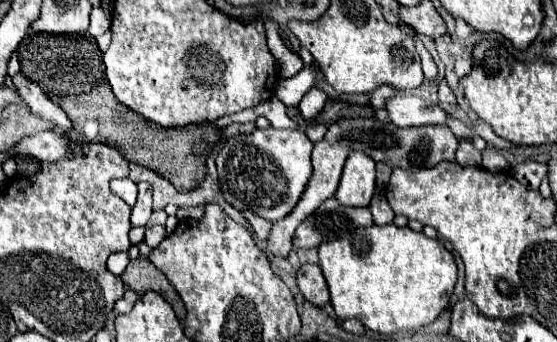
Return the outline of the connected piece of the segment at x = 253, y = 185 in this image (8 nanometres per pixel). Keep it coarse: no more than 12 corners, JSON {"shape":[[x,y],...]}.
{"shape":[[256,128],[216,154],[236,210],[288,216],[312,176],[302,130]]}

